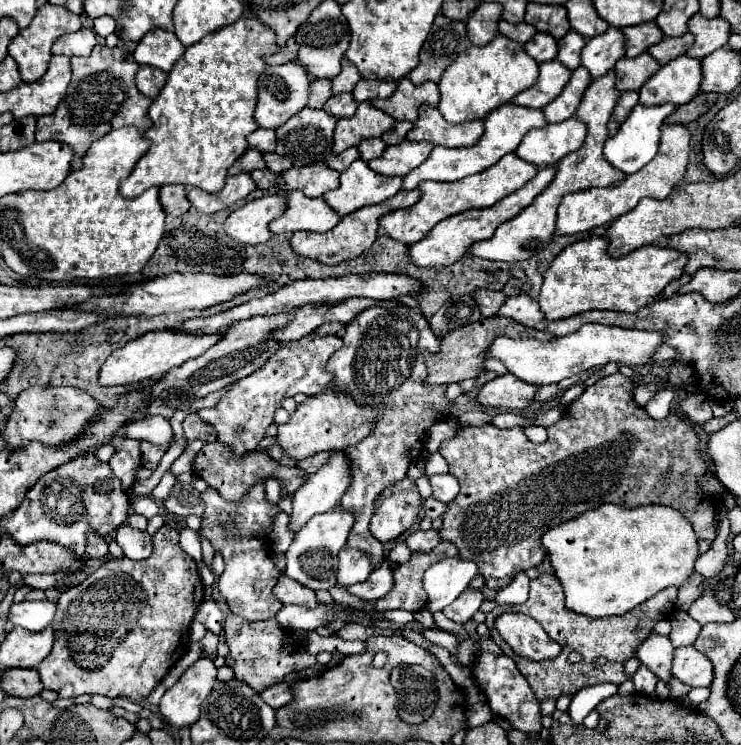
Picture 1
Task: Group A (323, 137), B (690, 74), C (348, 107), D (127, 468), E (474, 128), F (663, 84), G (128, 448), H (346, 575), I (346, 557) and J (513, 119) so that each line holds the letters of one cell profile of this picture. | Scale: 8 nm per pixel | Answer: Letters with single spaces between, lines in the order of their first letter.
A
B F
C
D G
E
H I
J

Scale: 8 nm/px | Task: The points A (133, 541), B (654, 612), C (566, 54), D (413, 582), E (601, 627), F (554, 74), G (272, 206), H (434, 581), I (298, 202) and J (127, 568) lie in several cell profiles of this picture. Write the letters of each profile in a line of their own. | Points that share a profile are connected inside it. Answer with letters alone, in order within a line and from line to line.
A
B E
C
D
F
G
H
I
J

